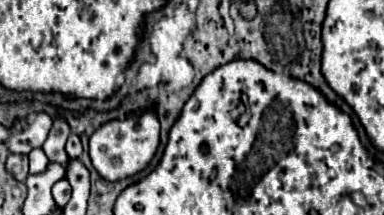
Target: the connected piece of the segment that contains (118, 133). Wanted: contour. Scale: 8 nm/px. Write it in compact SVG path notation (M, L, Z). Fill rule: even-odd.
M148 109L140 117L128 115L124 121L110 121L102 125L90 137L90 159L100 177L104 177L106 181L120 181L144 171L150 165L158 145L160 145L160 123L154 109ZM112 157L118 157L120 165L112 165L110 163Z

